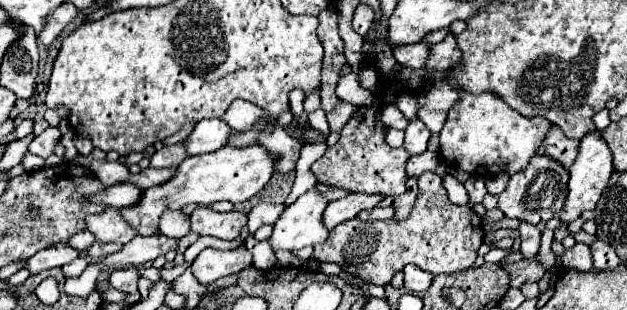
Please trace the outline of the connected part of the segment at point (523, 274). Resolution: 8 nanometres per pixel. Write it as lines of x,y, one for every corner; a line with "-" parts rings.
533,258
531,260
519,260
515,264
503,264
501,266
511,274
510,287
520,288
525,282
539,282
545,274
545,268
539,266

